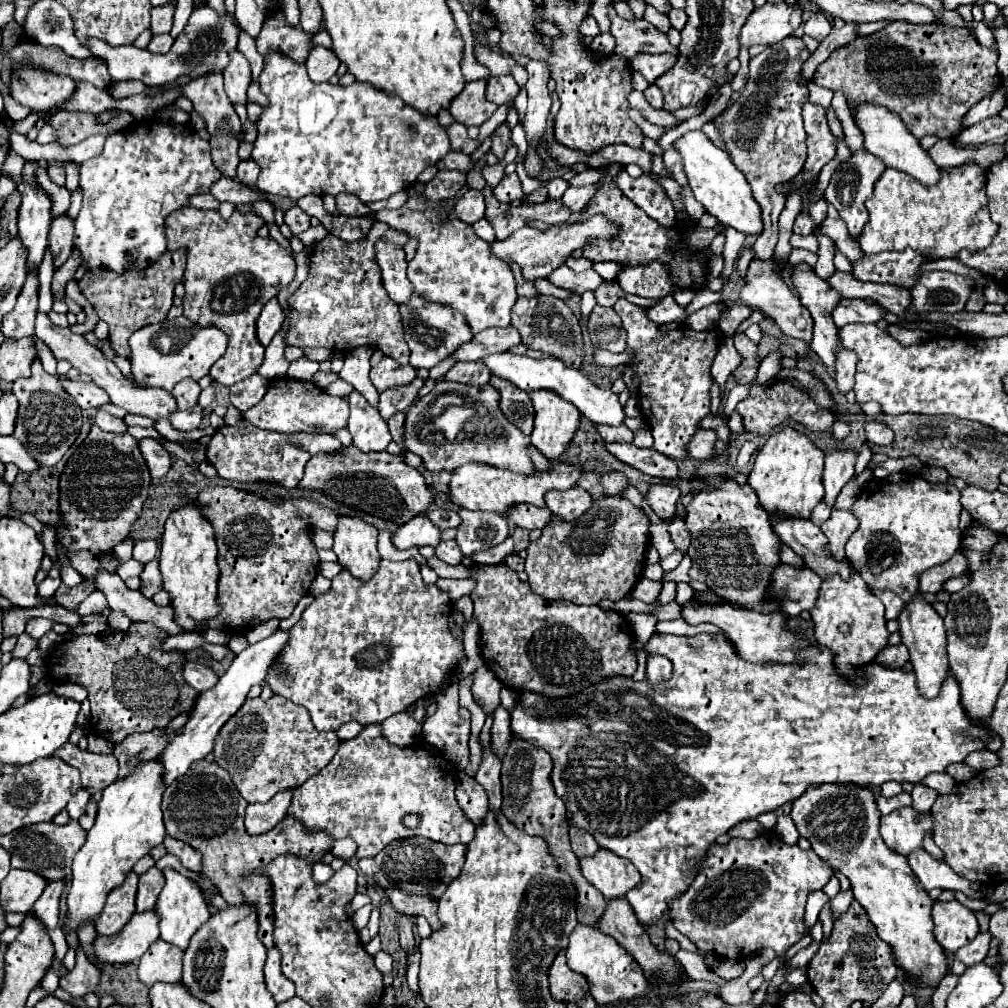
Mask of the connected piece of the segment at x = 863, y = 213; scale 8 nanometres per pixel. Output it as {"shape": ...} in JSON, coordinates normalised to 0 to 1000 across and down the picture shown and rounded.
{"shape":[[[851,149],[851,151],[845,151],[845,155],[839,161],[835,161],[823,177],[817,196],[831,208],[833,216],[839,220],[841,230],[845,234],[851,234],[855,230],[857,222],[861,220],[861,208],[859,208],[857,200],[865,194],[869,177],[873,177],[873,173],[877,169],[879,169],[879,165],[877,165],[877,161],[873,161],[873,157],[869,157],[867,153],[861,153],[861,149]]]}

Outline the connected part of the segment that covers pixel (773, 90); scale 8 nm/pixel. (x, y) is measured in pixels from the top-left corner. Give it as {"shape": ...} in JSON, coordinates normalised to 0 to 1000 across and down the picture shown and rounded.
{"shape":[[[782,36],[776,42],[762,46],[744,60],[744,79],[738,85],[736,97],[708,119],[726,161],[740,175],[748,198],[756,206],[758,230],[748,240],[748,256],[754,258],[766,256],[772,240],[772,214],[778,208],[780,196],[770,190],[770,185],[788,177],[800,159],[796,105],[802,101],[802,87],[794,83],[794,67],[802,56],[804,52],[792,36]]]}

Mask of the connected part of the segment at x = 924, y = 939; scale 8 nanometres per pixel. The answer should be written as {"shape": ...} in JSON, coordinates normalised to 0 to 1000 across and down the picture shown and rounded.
{"shape":[[[815,778],[815,780],[806,780],[802,782],[794,792],[788,794],[786,800],[786,813],[794,825],[794,829],[802,831],[806,837],[806,843],[821,855],[827,863],[833,863],[839,871],[843,871],[847,891],[855,897],[859,903],[861,911],[871,923],[871,929],[885,938],[885,948],[889,958],[897,962],[897,966],[911,974],[917,976],[919,980],[925,980],[940,966],[940,950],[937,946],[937,940],[925,931],[925,899],[927,893],[917,885],[913,875],[909,875],[909,869],[905,867],[905,861],[901,859],[899,849],[893,849],[885,845],[873,831],[871,827],[871,815],[873,815],[873,806],[869,802],[867,790],[861,782],[849,780],[849,778]]]}

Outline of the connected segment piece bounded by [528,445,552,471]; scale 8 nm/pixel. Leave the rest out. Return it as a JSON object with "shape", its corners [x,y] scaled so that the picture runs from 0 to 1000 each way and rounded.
{"shape":[[[524,442],[524,449],[532,461],[532,464],[536,467],[545,467],[548,464],[548,459],[539,452],[530,442]]]}

